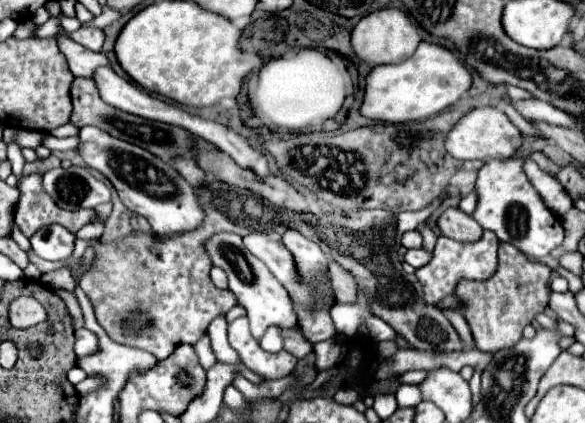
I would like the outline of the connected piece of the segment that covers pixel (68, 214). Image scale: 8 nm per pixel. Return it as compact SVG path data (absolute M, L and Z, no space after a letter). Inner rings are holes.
M28 175L20 181L20 201L16 205L16 225L20 231L31 237L38 229L52 224L64 225L68 231L76 235L79 228L96 217L92 209L78 209L78 211L64 211L60 209L52 197L42 191L40 175Z

